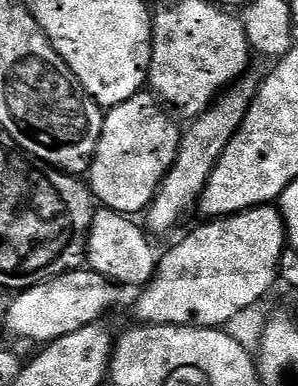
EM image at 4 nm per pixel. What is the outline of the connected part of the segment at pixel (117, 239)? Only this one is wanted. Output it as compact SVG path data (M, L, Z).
M96 209L91 221L89 237L86 239L88 242L85 254L89 259L90 269L111 279L120 287L146 287L159 268L160 251L157 252L151 247L150 240L152 241L152 239L149 237L148 231L140 223L139 227L135 222L138 221L132 220L128 215L118 214L115 210Z

